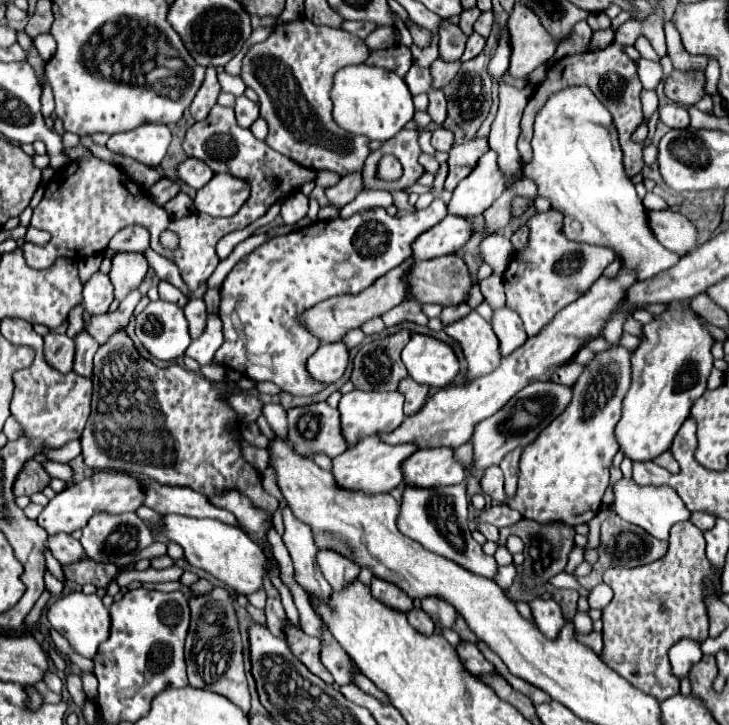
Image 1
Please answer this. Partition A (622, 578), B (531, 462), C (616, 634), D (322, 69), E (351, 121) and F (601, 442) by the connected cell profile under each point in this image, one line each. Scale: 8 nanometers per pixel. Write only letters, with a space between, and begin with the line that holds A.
A C
B F
D
E

